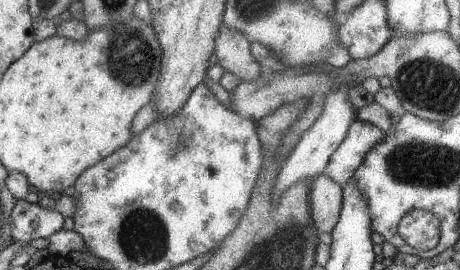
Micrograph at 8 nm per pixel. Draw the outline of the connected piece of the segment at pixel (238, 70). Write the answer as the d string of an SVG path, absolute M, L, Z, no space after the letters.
M221 24L213 43L212 54L215 54L216 64L224 72L243 81L253 81L259 76L259 66L250 54L247 38L241 32Z

